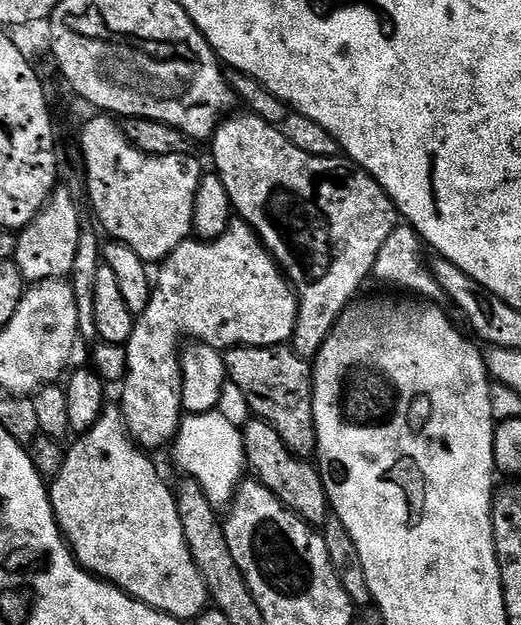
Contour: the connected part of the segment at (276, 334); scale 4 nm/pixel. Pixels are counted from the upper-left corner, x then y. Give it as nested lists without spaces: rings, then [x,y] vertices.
[[[242,219],[232,220],[230,227],[225,231],[225,235],[221,235],[212,241],[202,239],[188,239],[182,241],[176,249],[162,262],[163,269],[153,281],[151,291],[151,302],[145,307],[145,311],[138,314],[135,326],[133,327],[133,335],[129,335],[127,344],[127,375],[121,382],[123,388],[123,401],[121,400],[121,408],[123,410],[123,421],[127,424],[127,429],[131,432],[131,437],[136,445],[144,451],[152,451],[151,449],[159,449],[162,445],[170,446],[175,438],[179,435],[179,422],[185,416],[183,407],[183,362],[181,360],[181,344],[179,340],[182,337],[191,337],[192,342],[200,345],[208,345],[220,351],[229,349],[238,349],[240,345],[287,345],[292,335],[295,334],[295,324],[299,318],[299,298],[295,295],[295,290],[291,287],[291,282],[283,276],[283,270],[271,257],[271,252],[267,250],[261,242],[258,235],[251,230],[249,225]]]

